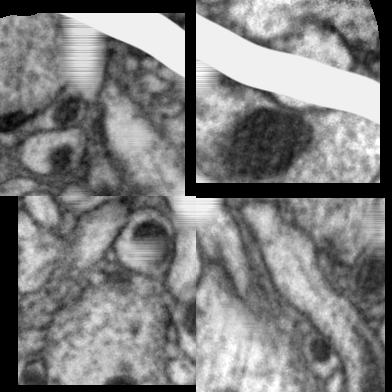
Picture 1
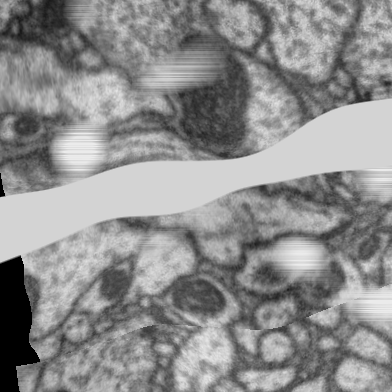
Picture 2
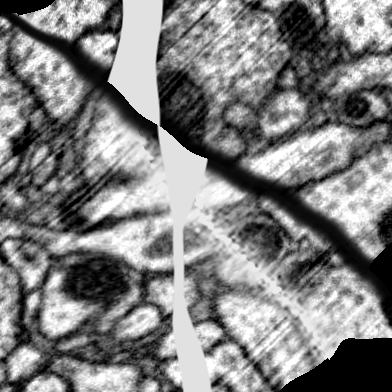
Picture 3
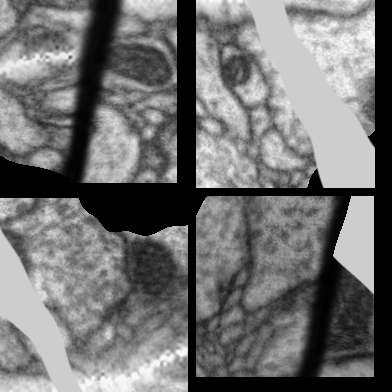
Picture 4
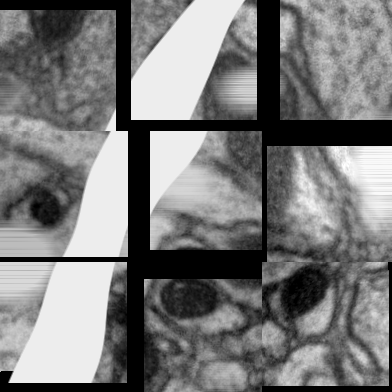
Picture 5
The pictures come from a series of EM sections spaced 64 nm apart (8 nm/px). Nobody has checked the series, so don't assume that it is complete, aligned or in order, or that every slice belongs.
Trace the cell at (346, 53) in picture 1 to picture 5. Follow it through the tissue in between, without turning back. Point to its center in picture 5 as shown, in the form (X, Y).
(252, 27)

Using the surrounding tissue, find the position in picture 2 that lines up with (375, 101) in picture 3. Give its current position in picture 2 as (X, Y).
(6, 124)

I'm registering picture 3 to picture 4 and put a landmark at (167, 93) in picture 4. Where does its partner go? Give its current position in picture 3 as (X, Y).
(286, 264)

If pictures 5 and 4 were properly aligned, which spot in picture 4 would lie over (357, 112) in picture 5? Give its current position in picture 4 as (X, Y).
(270, 271)

